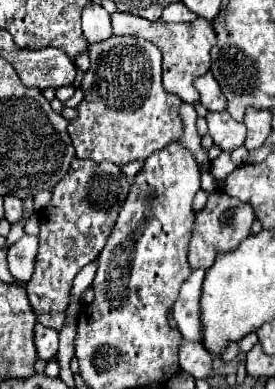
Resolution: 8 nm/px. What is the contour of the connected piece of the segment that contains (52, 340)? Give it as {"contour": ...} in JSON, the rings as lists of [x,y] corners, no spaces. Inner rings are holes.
{"contour":[[[42,324],[34,326],[34,346],[36,354],[42,360],[52,360],[58,352],[58,330],[44,328]]]}

